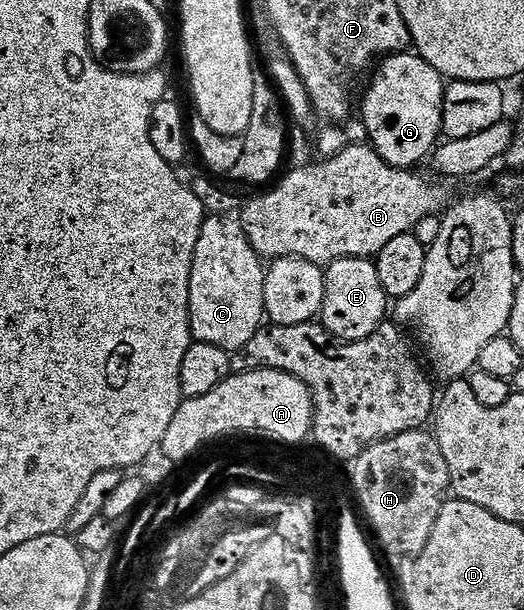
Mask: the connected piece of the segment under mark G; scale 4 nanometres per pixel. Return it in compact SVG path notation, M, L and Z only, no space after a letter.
M406 50L385 57L377 68L373 73L374 81L371 82L370 89L362 100L360 113L369 143L380 154L380 158L384 158L384 162L388 162L392 167L417 169L418 163L433 153L442 136L442 107L447 81L425 58Z

